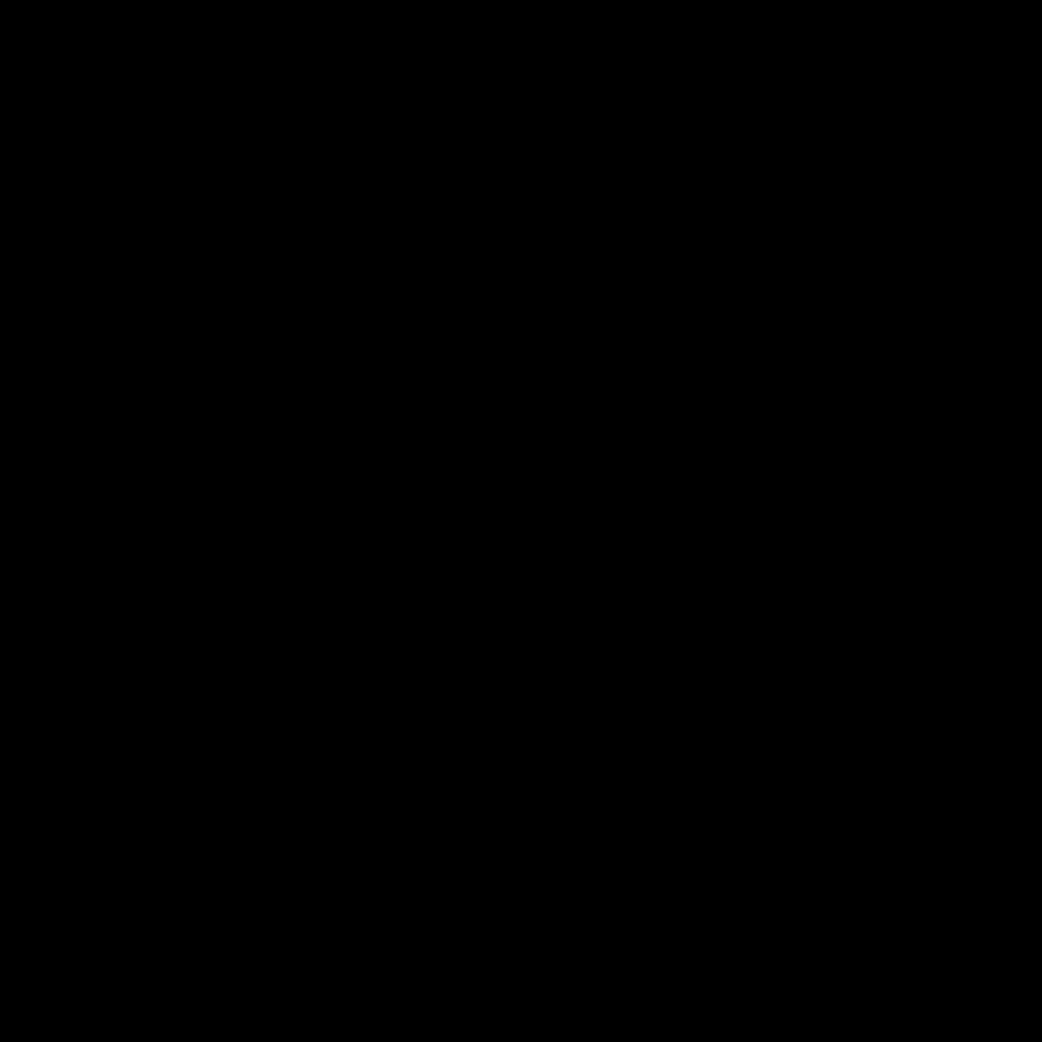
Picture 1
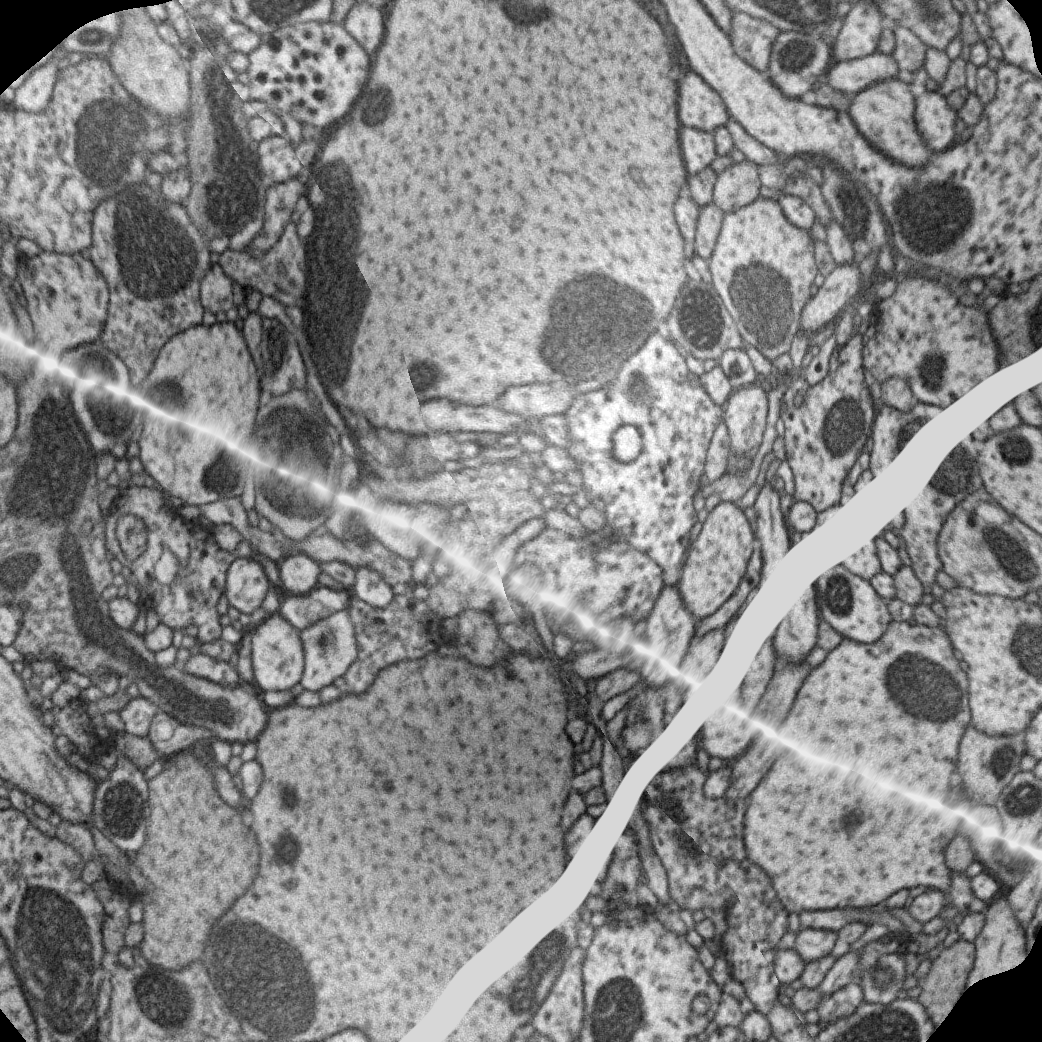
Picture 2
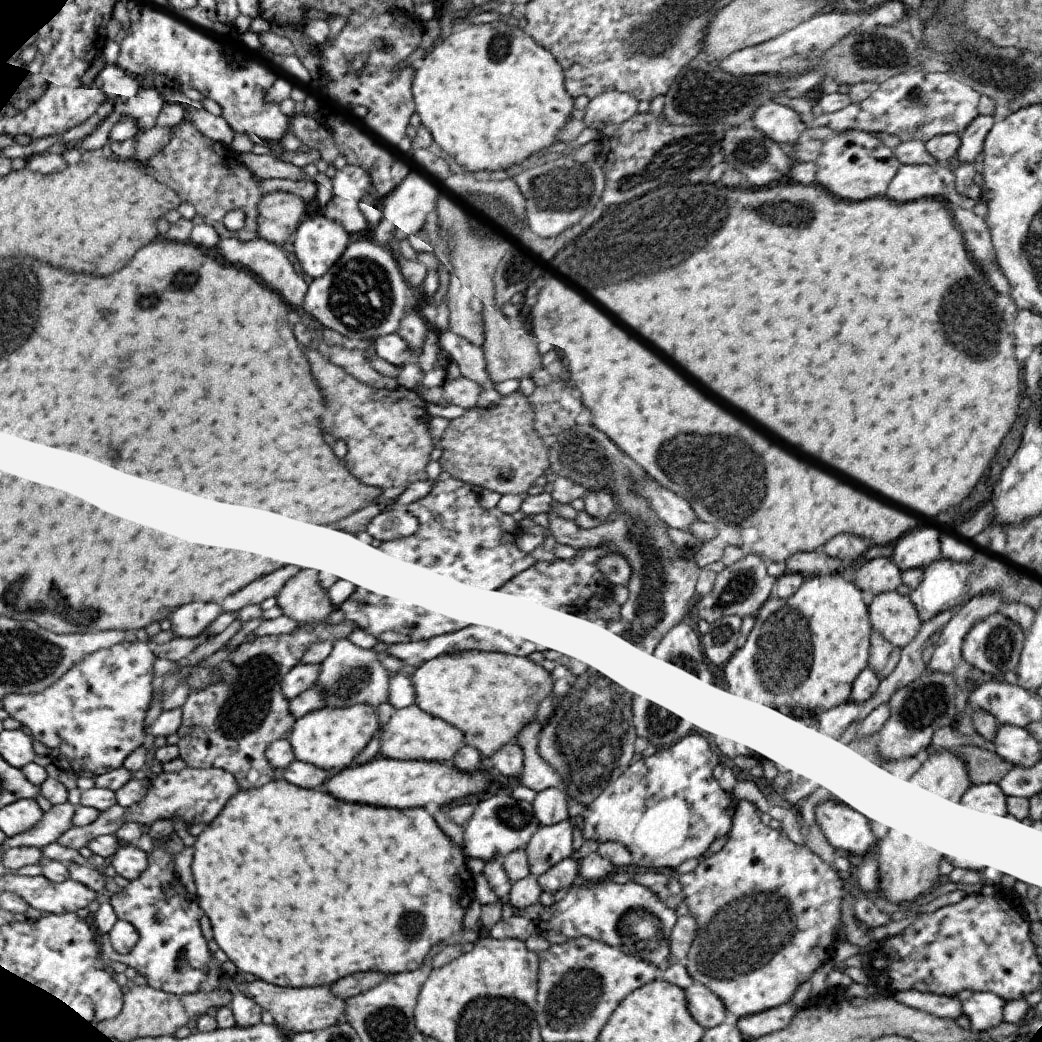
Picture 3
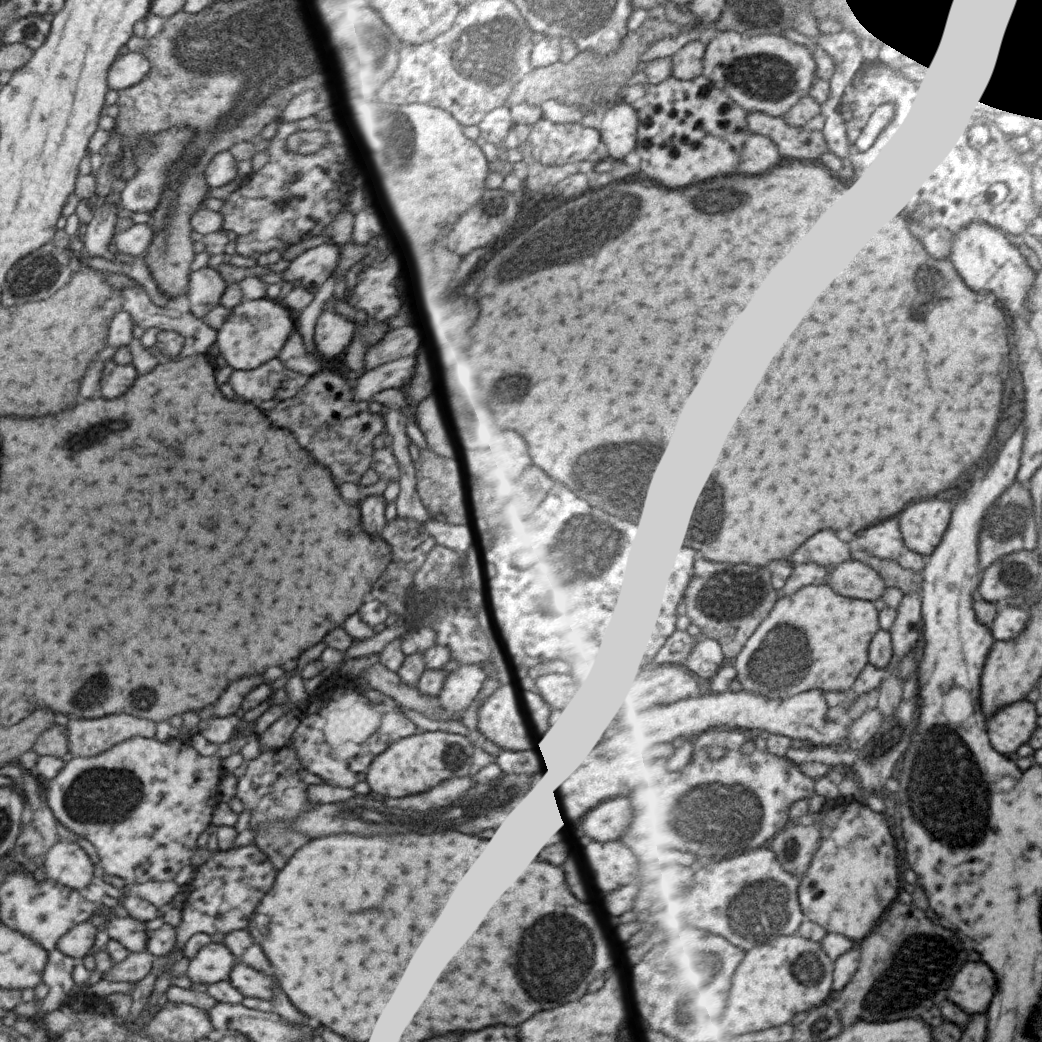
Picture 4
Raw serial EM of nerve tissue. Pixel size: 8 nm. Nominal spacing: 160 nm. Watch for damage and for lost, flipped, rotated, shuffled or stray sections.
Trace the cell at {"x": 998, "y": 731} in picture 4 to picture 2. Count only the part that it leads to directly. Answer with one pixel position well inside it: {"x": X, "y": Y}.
{"x": 936, "y": 119}

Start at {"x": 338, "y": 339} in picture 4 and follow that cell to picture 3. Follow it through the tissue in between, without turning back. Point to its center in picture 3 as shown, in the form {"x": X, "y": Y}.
{"x": 405, "y": 208}

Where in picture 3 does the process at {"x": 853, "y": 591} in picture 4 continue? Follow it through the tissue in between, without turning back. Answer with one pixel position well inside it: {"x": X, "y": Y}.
{"x": 897, "y": 623}

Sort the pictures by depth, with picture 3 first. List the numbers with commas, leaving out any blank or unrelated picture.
3, 2, 4

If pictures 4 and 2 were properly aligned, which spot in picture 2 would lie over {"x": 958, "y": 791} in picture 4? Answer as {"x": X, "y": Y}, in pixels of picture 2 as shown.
{"x": 942, "y": 207}

